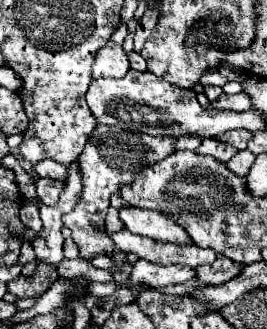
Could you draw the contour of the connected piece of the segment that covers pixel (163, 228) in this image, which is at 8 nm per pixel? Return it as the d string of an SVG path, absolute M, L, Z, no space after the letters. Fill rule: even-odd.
M127 207L119 211L121 221L125 227L137 235L145 235L155 241L165 241L165 243L177 243L177 245L193 245L193 239L189 233L165 217L165 213L151 211L151 209L137 209L137 207Z

